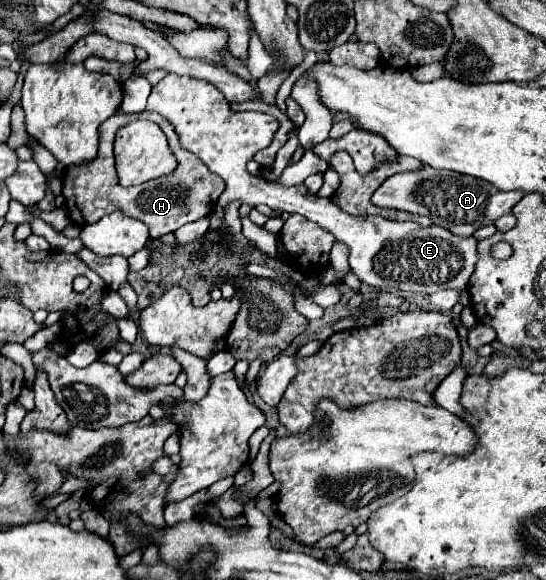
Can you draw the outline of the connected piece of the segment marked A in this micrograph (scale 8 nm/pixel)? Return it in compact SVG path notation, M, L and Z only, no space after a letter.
M424 165L424 169L420 171L398 173L386 179L372 195L372 203L378 207L426 215L432 219L434 225L440 225L460 237L470 237L480 227L492 225L498 217L508 215L512 207L522 199L522 195L524 193L520 191L502 193L486 181L480 181L468 175L460 175L454 171L444 171L444 169L438 171L438 169Z

